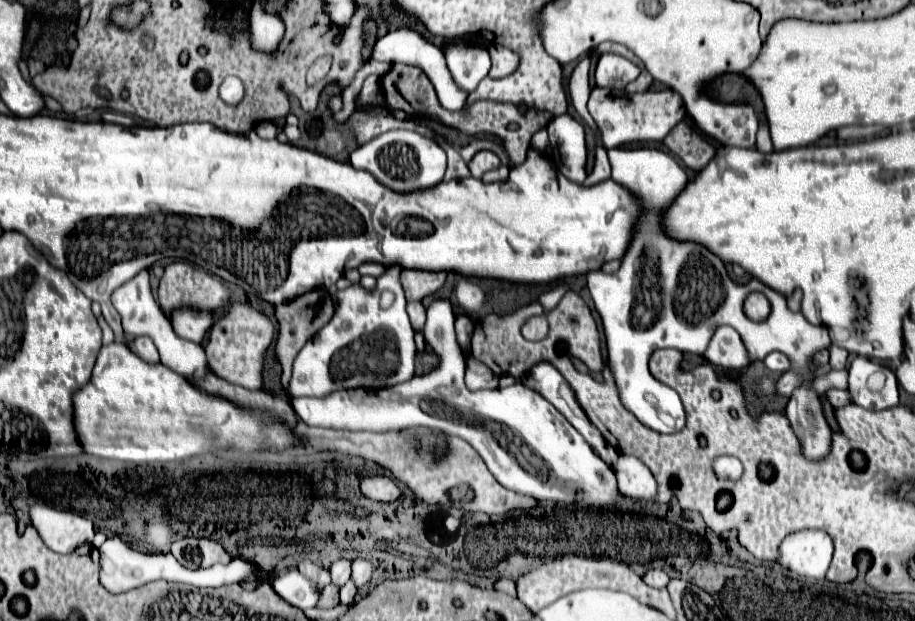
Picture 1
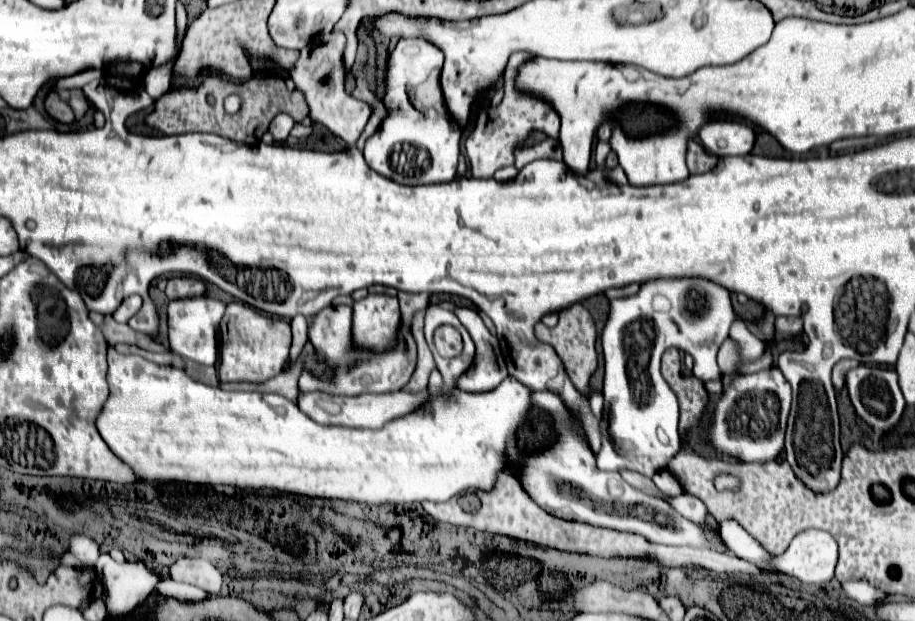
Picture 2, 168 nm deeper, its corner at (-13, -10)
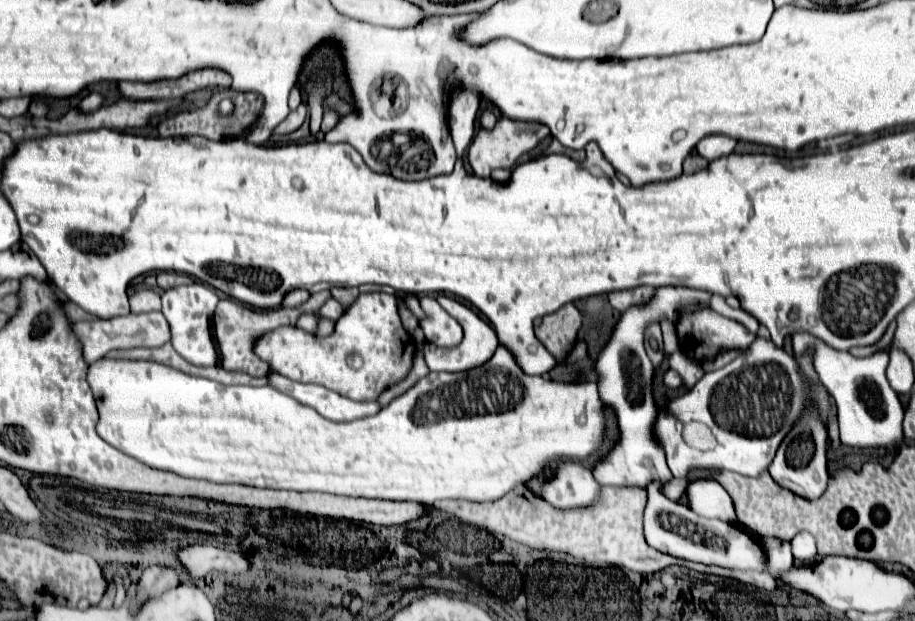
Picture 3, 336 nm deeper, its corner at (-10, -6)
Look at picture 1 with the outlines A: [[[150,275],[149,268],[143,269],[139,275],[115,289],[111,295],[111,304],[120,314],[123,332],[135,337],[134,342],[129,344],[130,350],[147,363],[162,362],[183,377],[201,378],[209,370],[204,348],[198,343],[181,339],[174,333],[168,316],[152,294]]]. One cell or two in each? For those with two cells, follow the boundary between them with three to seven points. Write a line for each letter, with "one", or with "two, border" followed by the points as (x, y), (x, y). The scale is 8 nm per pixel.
A: two, border (135, 338), (139, 335), (146, 335), (153, 342), (160, 361)

